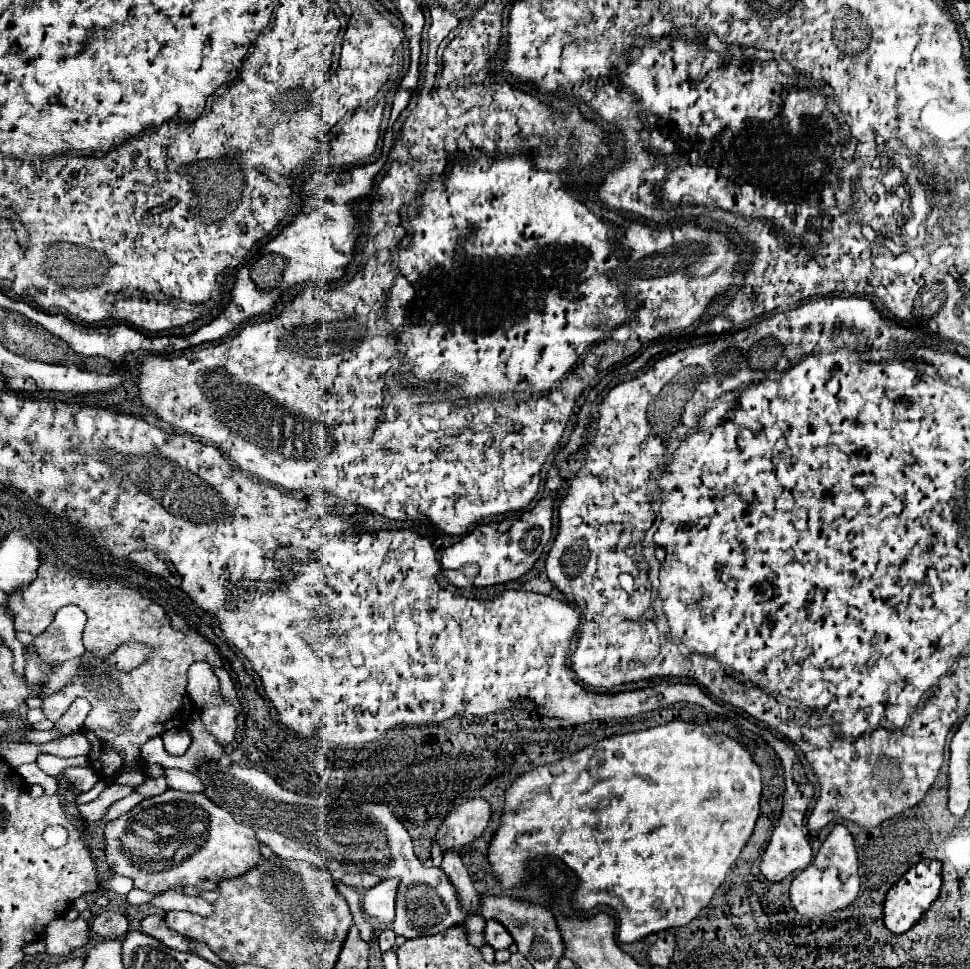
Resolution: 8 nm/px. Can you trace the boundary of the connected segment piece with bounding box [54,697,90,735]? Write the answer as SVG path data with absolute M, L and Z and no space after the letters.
M78 697L70 705L70 709L64 713L64 717L60 721L56 721L54 729L64 733L64 735L76 733L76 731L80 731L80 727L82 727L82 723L84 723L88 713L90 713L90 703L84 697Z

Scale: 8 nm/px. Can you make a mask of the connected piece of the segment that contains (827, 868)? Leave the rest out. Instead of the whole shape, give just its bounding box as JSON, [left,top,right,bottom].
[790,823,860,917]

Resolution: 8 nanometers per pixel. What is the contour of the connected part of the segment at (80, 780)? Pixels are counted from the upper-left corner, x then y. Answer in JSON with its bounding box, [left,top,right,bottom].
[64,767,100,791]

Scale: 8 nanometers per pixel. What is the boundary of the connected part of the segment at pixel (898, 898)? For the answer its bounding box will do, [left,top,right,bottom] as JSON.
[884,859,942,935]

